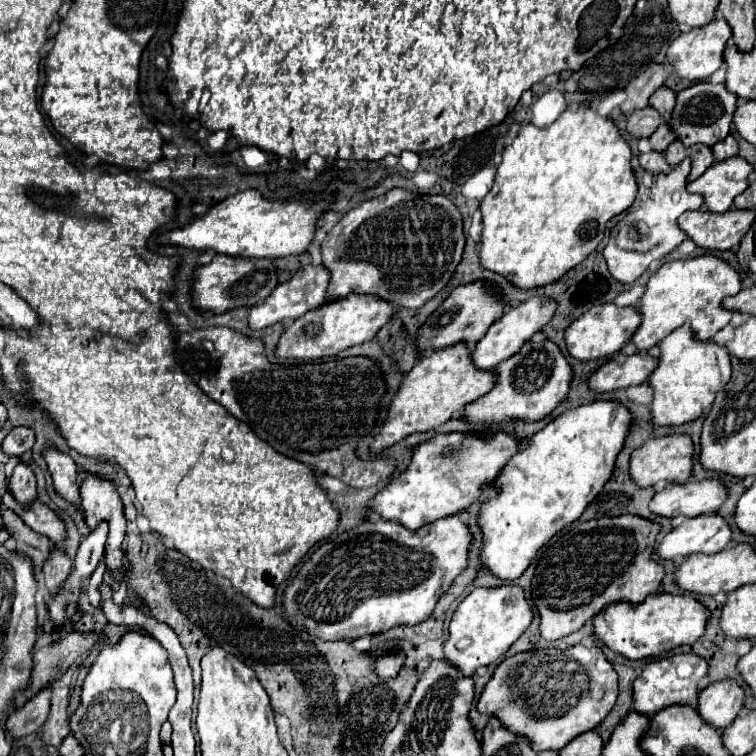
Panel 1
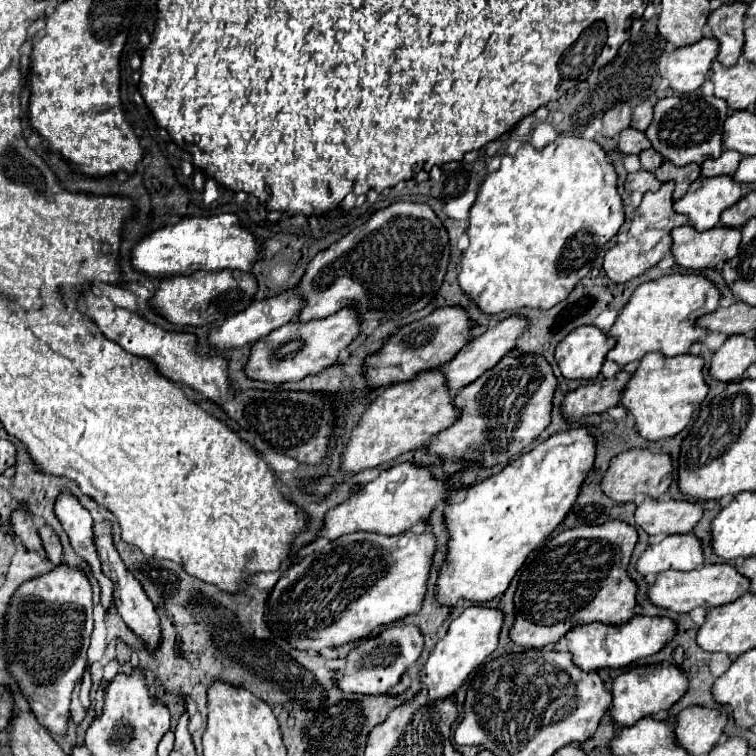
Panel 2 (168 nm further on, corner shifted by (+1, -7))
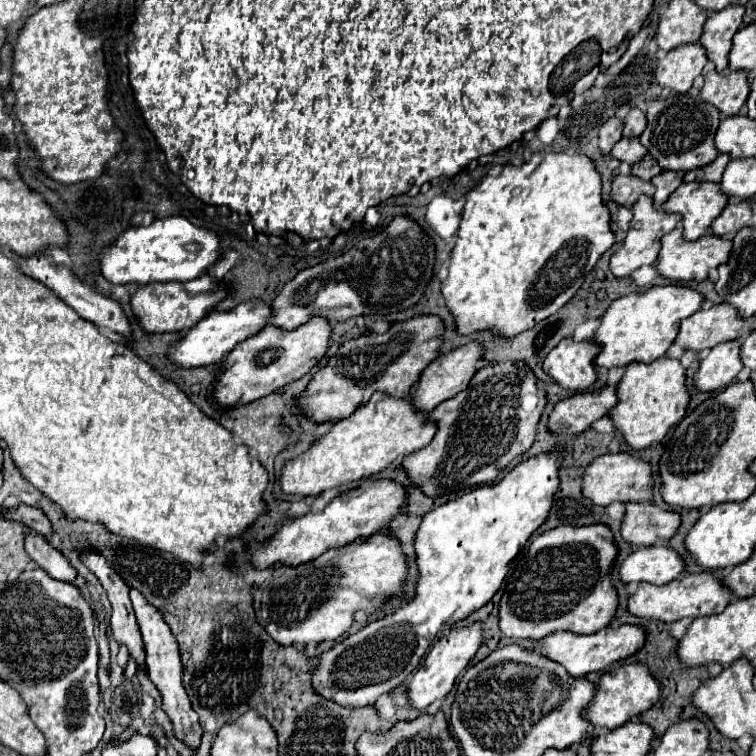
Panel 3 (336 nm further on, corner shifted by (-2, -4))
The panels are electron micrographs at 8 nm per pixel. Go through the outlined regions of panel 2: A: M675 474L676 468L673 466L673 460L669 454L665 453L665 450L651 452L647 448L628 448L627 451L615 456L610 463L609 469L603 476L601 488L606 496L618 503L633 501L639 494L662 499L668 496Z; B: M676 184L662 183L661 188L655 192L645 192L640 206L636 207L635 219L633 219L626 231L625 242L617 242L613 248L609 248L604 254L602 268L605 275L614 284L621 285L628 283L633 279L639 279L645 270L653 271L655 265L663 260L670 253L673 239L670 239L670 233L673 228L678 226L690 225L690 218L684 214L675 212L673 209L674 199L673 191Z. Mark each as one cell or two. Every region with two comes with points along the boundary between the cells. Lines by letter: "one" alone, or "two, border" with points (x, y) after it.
A: one
B: one

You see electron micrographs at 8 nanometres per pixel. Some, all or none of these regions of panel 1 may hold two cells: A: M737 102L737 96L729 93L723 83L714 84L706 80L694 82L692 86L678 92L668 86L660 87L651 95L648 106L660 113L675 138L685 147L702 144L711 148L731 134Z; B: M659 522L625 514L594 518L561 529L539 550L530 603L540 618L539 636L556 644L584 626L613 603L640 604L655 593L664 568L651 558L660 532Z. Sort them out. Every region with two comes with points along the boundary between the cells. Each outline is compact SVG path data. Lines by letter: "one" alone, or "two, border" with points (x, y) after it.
A: two, border (676, 92), (670, 118), (667, 122)
B: one

